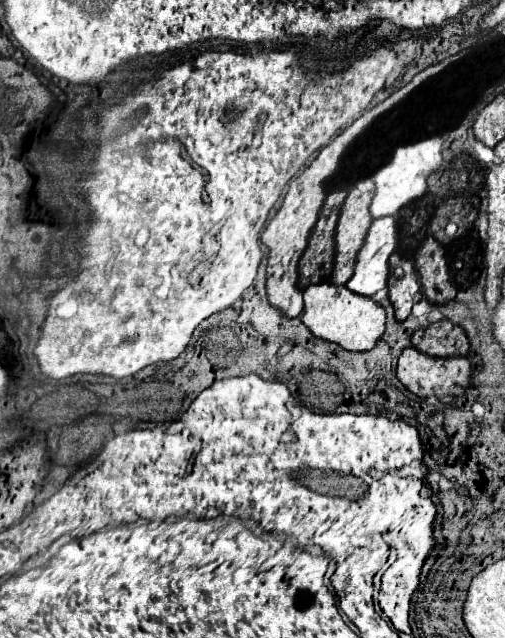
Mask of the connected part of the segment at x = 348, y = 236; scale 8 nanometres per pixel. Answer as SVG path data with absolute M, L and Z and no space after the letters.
M373 178L359 180L339 216L337 224L337 254L335 254L335 270L331 276L331 282L345 284L353 276L353 262L357 262L357 250L361 250L361 242L365 242L365 234L369 232L369 226L373 218L369 218L369 202L373 200Z

